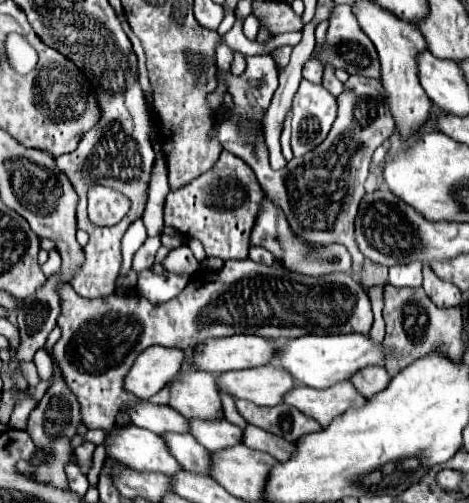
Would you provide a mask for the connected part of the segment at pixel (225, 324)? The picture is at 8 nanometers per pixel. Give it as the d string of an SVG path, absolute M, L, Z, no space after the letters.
M251 259L243 261L227 261L219 271L207 271L203 279L191 279L191 283L171 301L167 303L151 303L143 299L143 295L117 295L111 293L103 299L85 299L73 291L69 285L59 287L61 295L61 317L57 325L63 335L53 347L53 357L61 367L63 379L69 389L77 395L83 423L87 429L103 429L109 431L117 425L127 425L129 419L123 415L123 407L137 399L123 389L123 379L131 369L135 357L151 345L189 349L191 345L209 339L209 337L229 337L237 333L259 335L265 339L289 339L301 335L341 335L341 333L361 333L369 335L373 325L371 301L363 287L349 273L333 273L323 277L307 277L285 269L279 263L271 267L255 263Z

